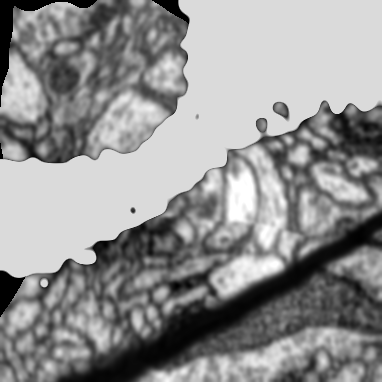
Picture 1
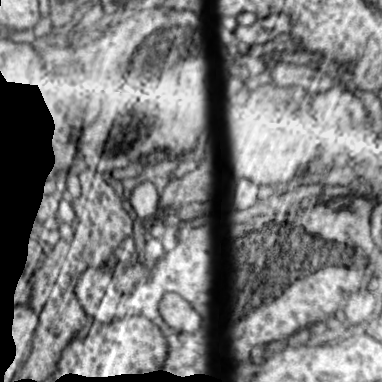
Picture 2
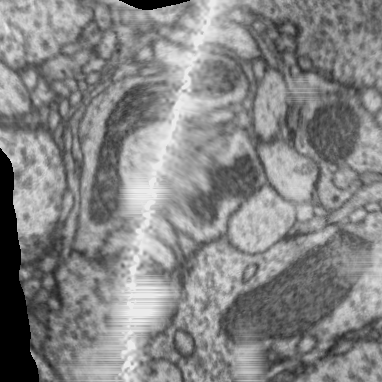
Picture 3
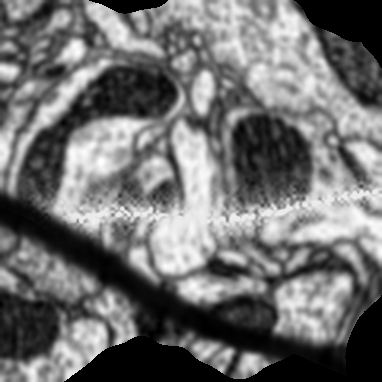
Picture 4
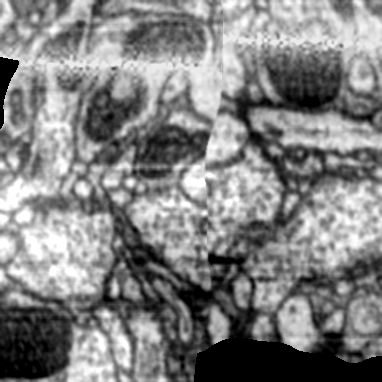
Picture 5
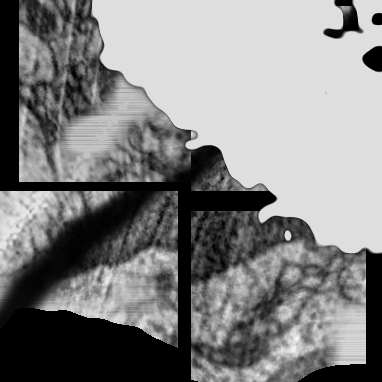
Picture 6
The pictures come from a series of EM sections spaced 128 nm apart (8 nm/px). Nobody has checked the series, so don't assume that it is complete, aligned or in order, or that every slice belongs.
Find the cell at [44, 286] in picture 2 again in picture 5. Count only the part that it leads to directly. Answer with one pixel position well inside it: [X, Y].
[65, 255]

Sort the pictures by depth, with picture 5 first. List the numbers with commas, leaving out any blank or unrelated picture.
5, 4, 3, 2, 1, 6

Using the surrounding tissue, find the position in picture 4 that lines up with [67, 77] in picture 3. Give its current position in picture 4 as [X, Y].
[25, 54]

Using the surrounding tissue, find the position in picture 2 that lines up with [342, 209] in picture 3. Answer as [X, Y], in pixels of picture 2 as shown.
[284, 201]

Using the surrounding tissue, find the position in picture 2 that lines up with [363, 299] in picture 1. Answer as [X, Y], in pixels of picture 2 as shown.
[354, 249]

